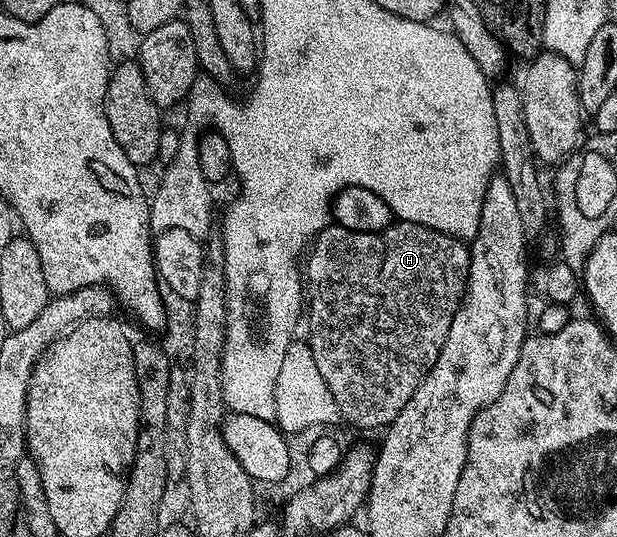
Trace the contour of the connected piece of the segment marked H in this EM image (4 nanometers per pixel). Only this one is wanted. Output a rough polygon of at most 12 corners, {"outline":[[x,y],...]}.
{"outline":[[332,222],[306,343],[340,415],[384,430],[450,334],[465,241]]}

